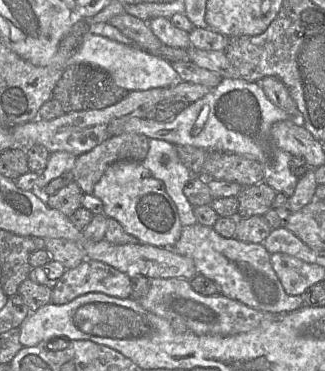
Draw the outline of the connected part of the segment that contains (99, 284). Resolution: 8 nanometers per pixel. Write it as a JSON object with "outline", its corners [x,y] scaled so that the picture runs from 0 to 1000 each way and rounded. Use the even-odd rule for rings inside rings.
{"outline":[[[262,698],[243,717],[206,725],[160,776],[157,817],[203,819],[268,790],[320,790],[388,806],[403,801],[403,749],[311,704]]]}

